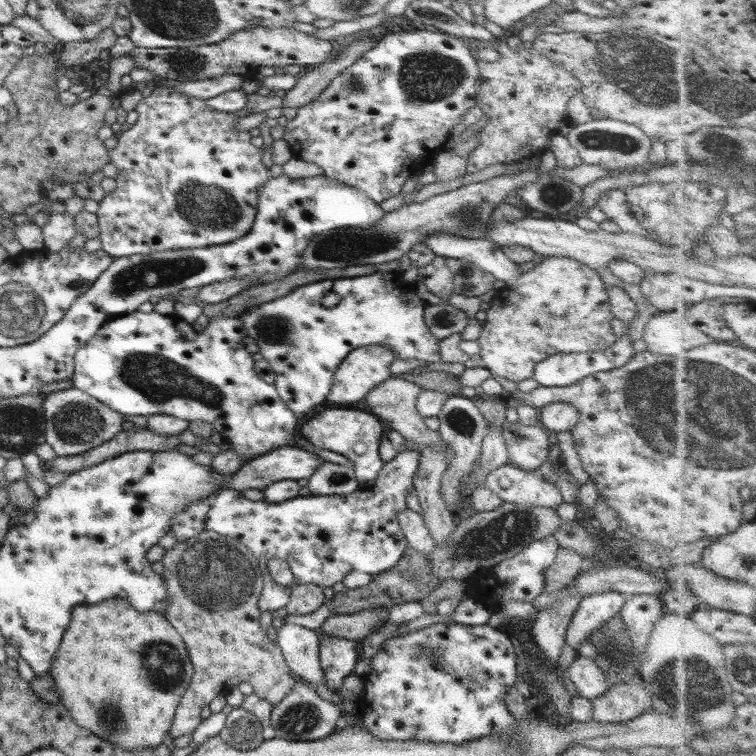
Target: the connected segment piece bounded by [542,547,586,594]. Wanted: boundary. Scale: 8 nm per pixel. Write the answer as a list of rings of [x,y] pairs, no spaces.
[[[559,547],[554,562],[545,569],[543,574],[542,594],[554,594],[561,588],[569,586],[585,562],[586,560],[579,554]]]

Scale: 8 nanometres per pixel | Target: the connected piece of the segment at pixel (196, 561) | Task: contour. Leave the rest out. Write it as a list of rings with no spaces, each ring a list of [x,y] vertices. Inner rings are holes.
[[[203,530],[165,550],[160,562],[163,565],[163,574],[160,577],[167,590],[167,608],[163,617],[181,636],[193,668],[191,681],[175,709],[169,734],[173,738],[191,734],[202,721],[199,717],[201,708],[218,694],[225,696],[239,682],[249,682],[255,696],[271,705],[277,704],[291,690],[295,680],[280,649],[267,638],[259,625],[258,598],[262,594],[263,577],[255,556],[238,540]]]

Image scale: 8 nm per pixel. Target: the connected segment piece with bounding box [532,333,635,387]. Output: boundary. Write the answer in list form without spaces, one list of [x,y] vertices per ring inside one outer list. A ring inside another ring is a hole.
[[[623,333],[621,337],[616,338],[616,341],[608,349],[599,350],[599,352],[557,353],[545,357],[545,359],[534,366],[532,378],[539,385],[562,387],[577,383],[584,376],[593,374],[594,372],[607,372],[611,369],[621,368],[621,366],[627,364],[628,360],[635,353],[633,347],[631,347],[631,343],[632,341],[629,339],[629,335]]]

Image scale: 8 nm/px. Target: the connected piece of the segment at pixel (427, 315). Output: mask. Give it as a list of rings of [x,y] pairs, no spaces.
[[[447,303],[427,304],[423,310],[424,324],[438,341],[446,336],[461,333],[467,326],[467,315]]]

